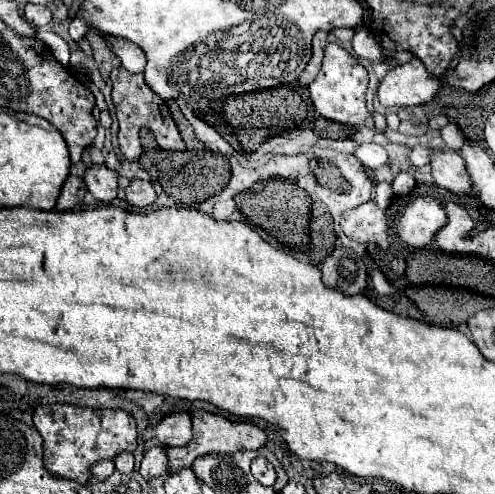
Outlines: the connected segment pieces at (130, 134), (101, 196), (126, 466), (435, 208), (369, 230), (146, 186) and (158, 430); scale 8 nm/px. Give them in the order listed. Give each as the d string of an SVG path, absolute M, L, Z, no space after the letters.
M112 70L110 74L112 80L112 102L116 106L116 116L120 122L120 130L118 130L118 142L120 142L120 150L126 156L126 160L138 160L140 158L140 130L146 126L154 132L156 142L160 148L164 150L184 150L184 140L180 138L180 132L168 112L168 108L164 106L164 102L160 98L156 98L156 94L152 94L152 90L148 86L136 86L136 82L120 82L120 70Z
M92 164L84 172L86 188L96 200L100 202L112 202L118 192L118 172L104 166L104 164Z
M121 452L120 458L116 458L114 464L116 464L116 470L126 476L130 476L134 472L134 458L128 452Z
M420 196L406 206L398 222L400 238L414 246L426 246L426 228L440 228L440 204L428 196Z
M370 200L358 208L352 208L342 214L340 226L350 240L356 242L374 242L380 248L386 248L386 212L376 208Z
M132 180L126 188L126 200L136 208L146 208L156 200L156 192L150 182L144 180Z
M186 412L170 414L154 428L148 428L144 432L144 442L151 438L158 438L166 447L186 446L192 438L192 418Z

